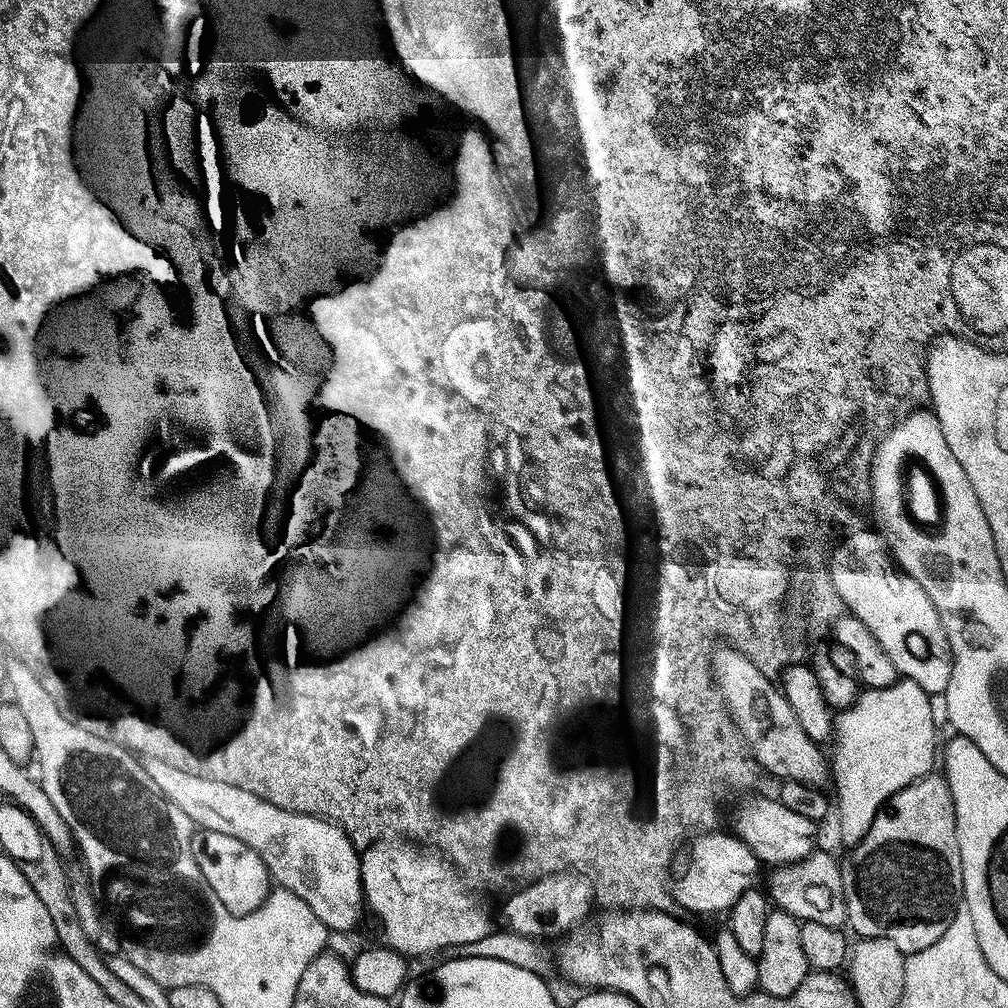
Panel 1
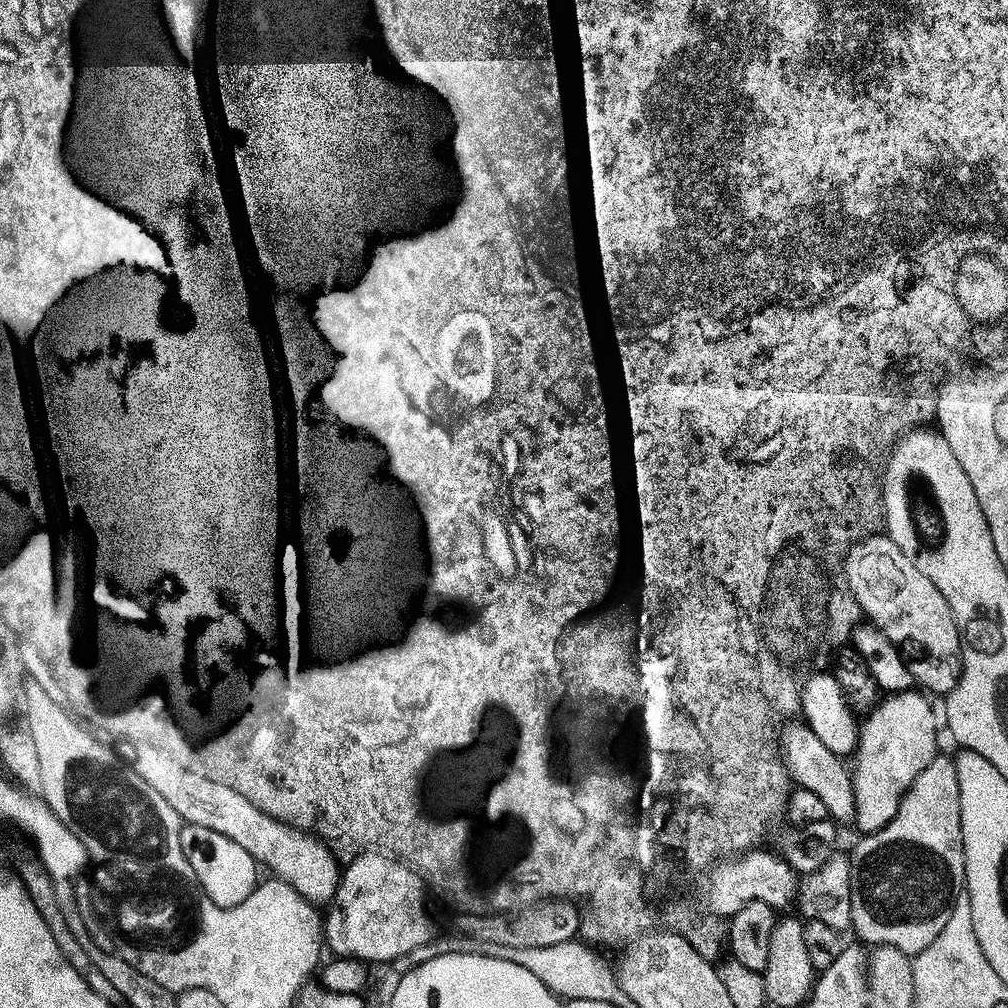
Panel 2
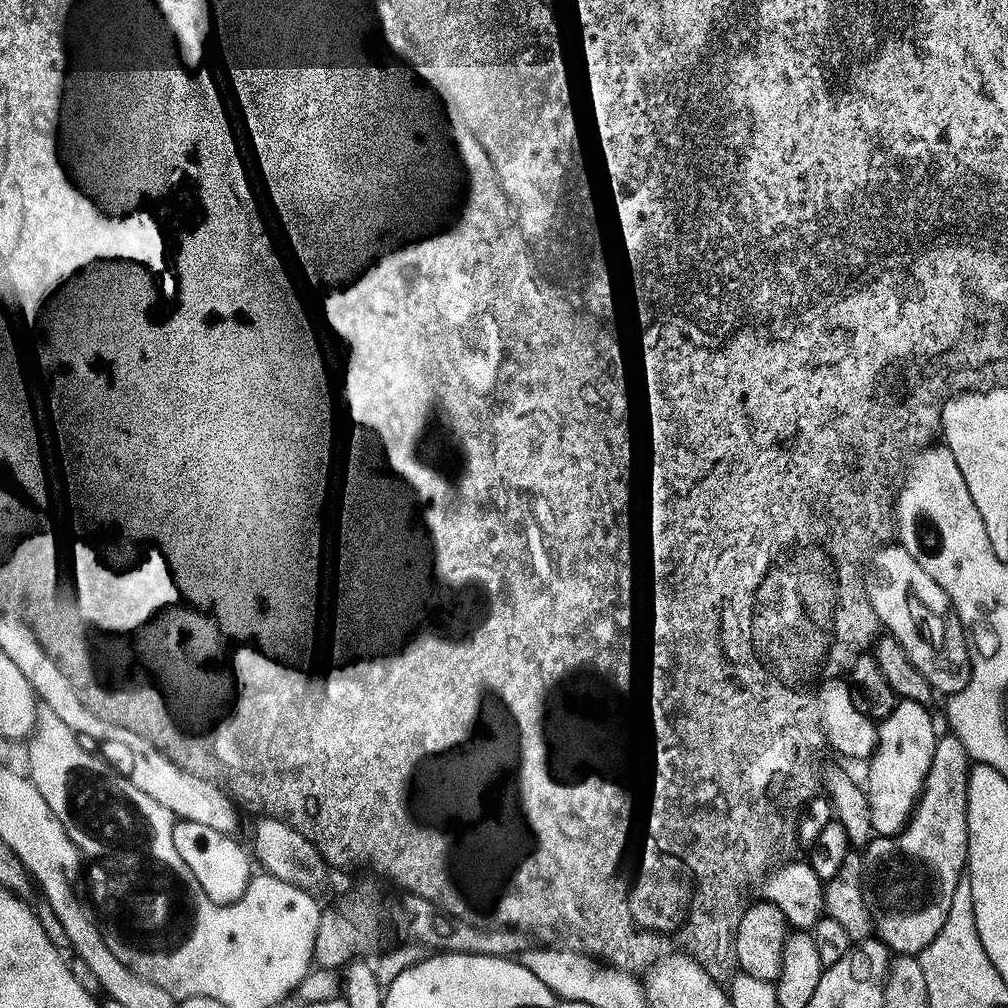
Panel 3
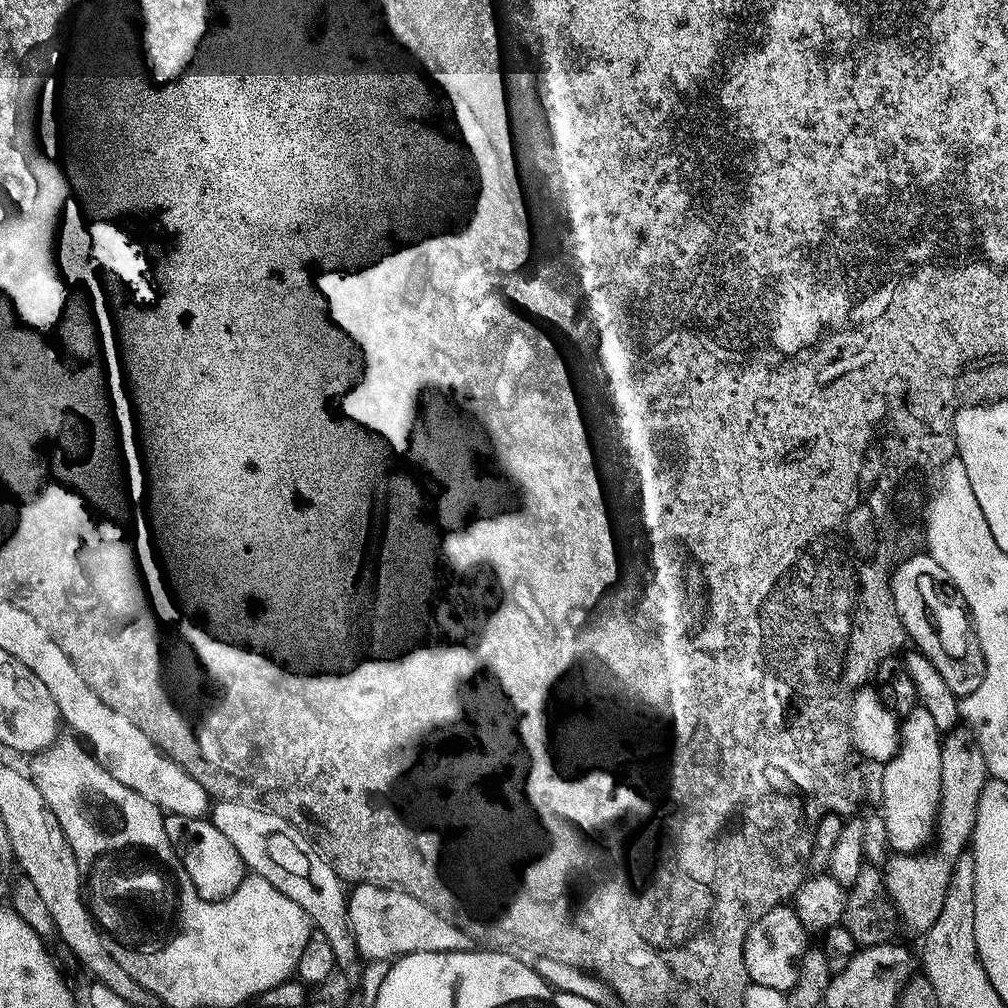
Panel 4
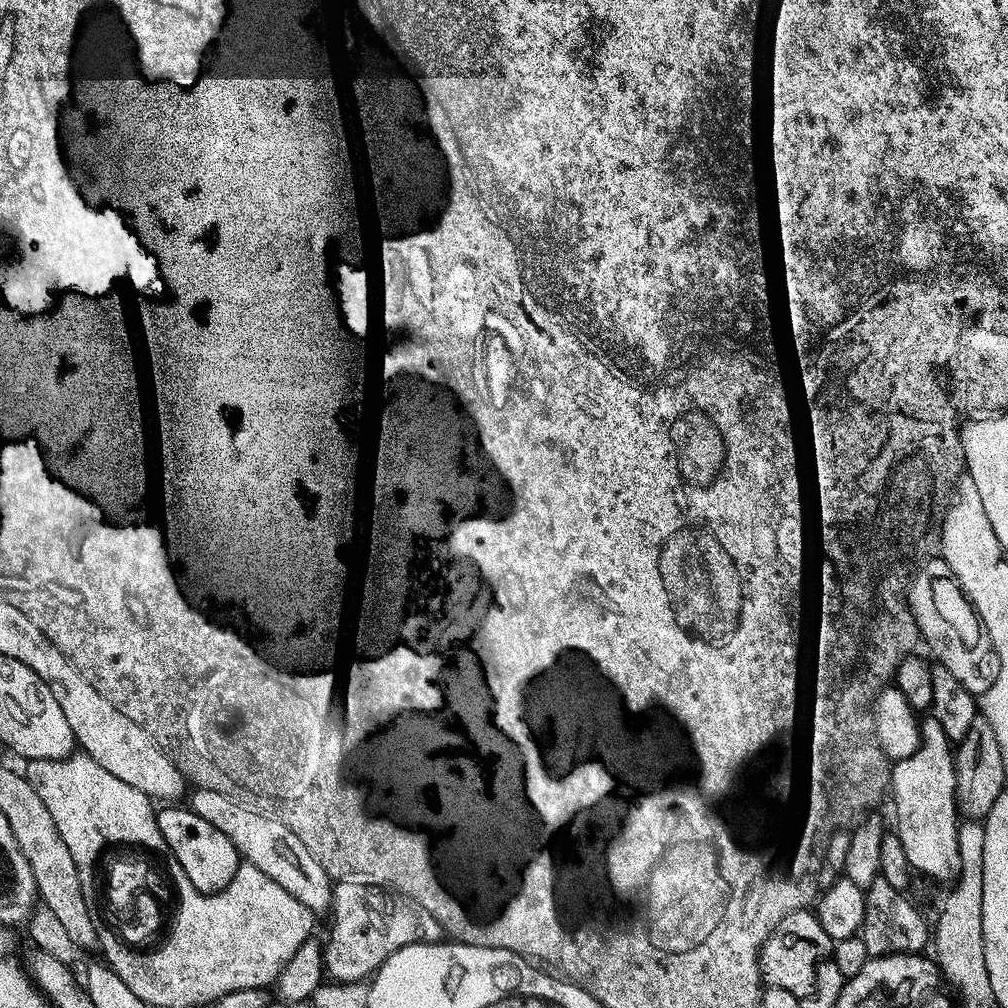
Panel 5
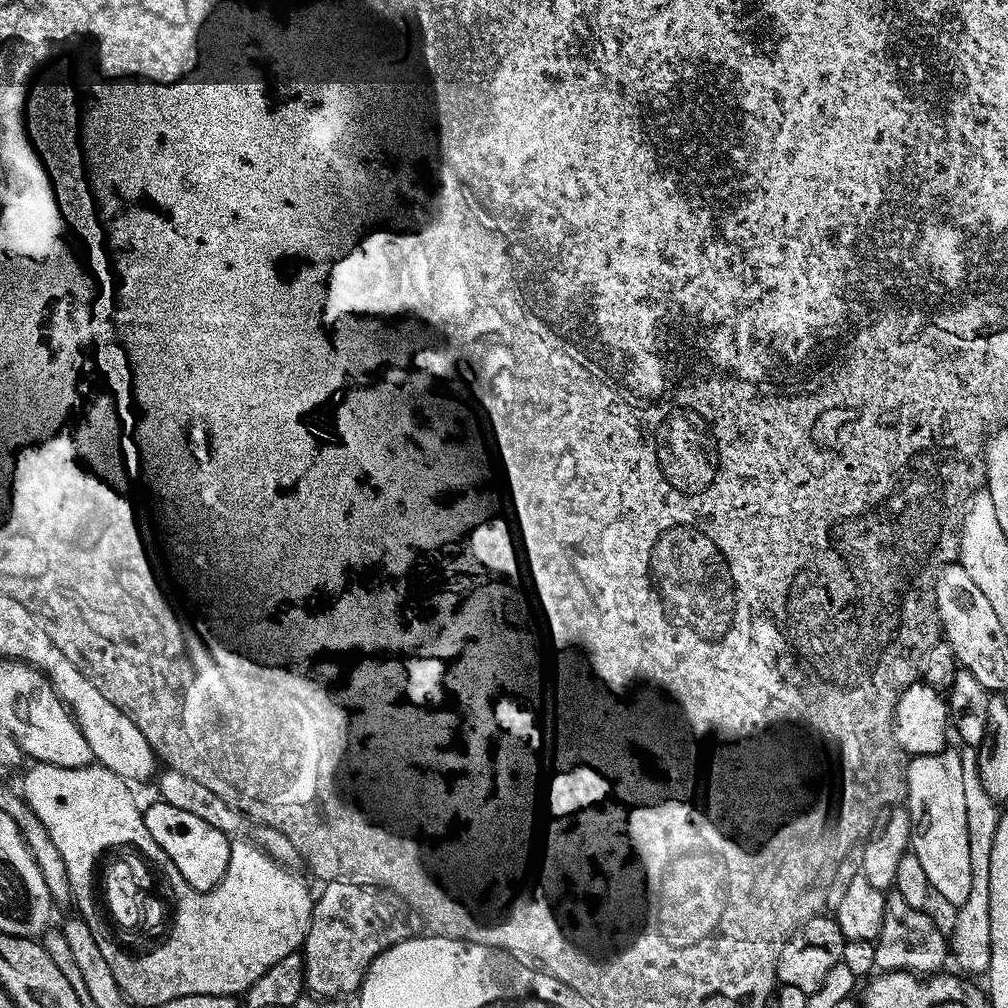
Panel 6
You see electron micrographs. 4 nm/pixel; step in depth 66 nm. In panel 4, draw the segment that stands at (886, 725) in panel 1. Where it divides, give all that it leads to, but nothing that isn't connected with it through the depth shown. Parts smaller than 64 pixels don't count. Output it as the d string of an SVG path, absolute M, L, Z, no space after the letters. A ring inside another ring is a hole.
M916 706L903 717L896 756L883 765L880 796L884 799L884 828L888 831L889 842L901 853L921 851L936 831L942 786L941 743L942 733L938 726L934 726L930 710Z

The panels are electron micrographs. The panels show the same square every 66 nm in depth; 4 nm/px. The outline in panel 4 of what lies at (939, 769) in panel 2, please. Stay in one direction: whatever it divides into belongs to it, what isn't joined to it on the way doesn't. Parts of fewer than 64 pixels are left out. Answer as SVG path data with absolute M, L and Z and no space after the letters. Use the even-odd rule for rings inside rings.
M957 726L943 737L940 749L942 750L942 786L940 787L940 810L936 817L936 831L934 845L936 852L921 850L911 854L896 854L888 864L888 869L882 872L882 887L888 893L888 899L896 907L896 915L912 932L926 934L938 922L938 914L942 914L942 902L946 902L946 890L950 886L952 867L956 860L969 847L972 831L976 825L978 814L978 798L982 794L984 785L990 779L988 763L980 744L976 740L976 733L967 726Z

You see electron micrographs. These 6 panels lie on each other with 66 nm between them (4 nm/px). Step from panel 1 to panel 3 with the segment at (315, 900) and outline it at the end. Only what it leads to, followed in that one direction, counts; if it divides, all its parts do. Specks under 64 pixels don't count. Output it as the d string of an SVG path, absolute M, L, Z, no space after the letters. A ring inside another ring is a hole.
M116 728L114 734L118 743L132 748L130 779L138 790L142 790L142 794L150 794L154 802L162 802L162 806L166 806L166 810L170 810L173 817L190 822L202 822L202 826L210 826L210 830L219 832L232 834L237 831L235 829L237 805L223 788L210 783L206 778L198 778L182 770L163 752L153 748L147 740L142 740L138 734L130 730Z

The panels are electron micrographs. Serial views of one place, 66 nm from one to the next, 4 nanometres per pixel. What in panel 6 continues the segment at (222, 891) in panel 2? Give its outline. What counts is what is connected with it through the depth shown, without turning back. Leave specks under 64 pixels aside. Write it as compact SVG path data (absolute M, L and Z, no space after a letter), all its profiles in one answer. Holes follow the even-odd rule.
M157 799L155 803L149 808L145 807L142 812L148 837L156 843L159 851L175 859L176 871L180 872L185 882L195 888L197 892L208 892L215 888L230 872L232 844L228 833L210 826L210 822L202 822L202 818L197 818L194 814L186 814L186 810L178 810L174 806L170 806L165 800Z

